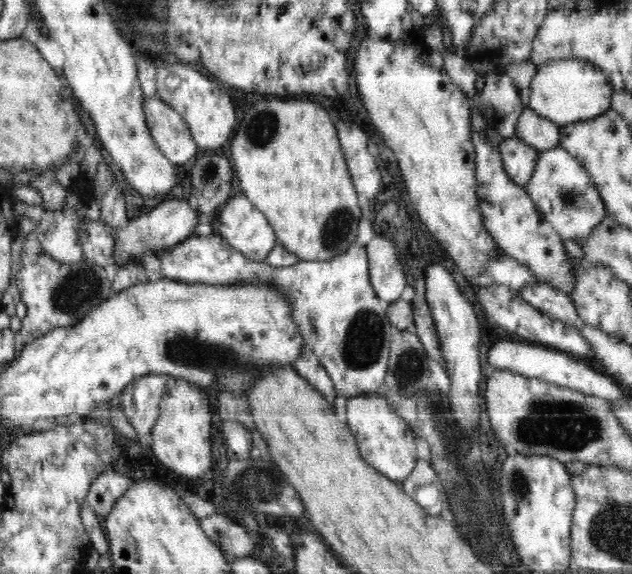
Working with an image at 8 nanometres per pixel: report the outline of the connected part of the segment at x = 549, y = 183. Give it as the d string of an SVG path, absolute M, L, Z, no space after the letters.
M560 143L540 152L536 169L525 186L542 217L562 239L585 239L606 219L605 202L599 196L589 172Z

